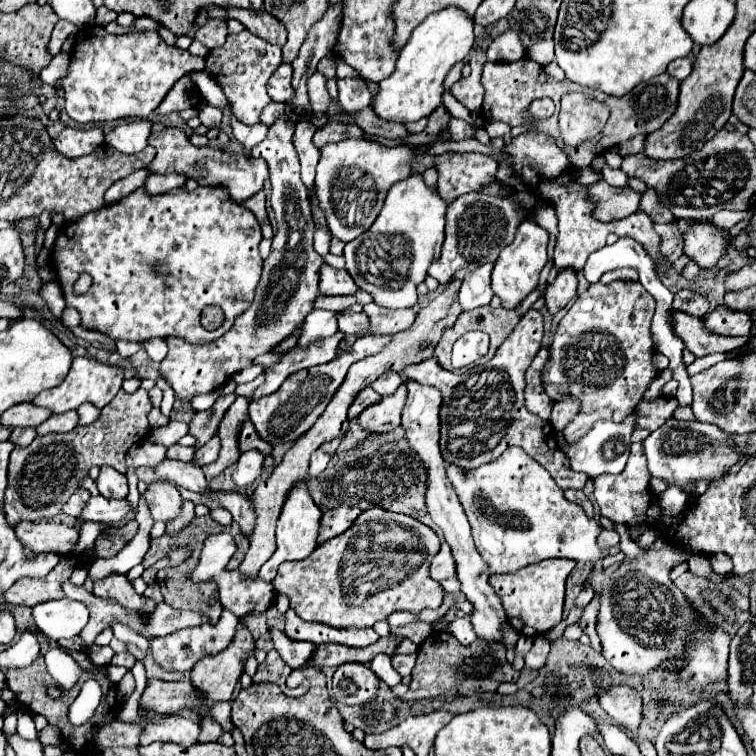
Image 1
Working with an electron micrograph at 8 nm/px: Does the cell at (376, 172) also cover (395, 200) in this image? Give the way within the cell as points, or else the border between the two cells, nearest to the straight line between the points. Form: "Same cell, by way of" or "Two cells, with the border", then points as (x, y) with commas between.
Two cells, with the border (345, 244), (371, 229), (371, 226), (382, 210), (386, 195), (392, 188), (392, 185), (404, 181), (404, 179), (409, 179), (413, 176), (413, 173)

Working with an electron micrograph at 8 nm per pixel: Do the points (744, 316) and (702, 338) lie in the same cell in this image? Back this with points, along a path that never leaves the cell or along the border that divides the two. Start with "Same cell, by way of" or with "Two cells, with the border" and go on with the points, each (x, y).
Two cells, with the border (703, 318), (705, 326), (707, 326), (709, 330), (712, 330), (712, 333), (734, 337), (751, 334)

